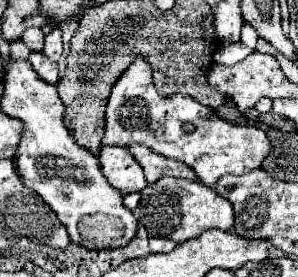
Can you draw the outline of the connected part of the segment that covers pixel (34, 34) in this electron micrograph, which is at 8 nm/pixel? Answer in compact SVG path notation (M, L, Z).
M29 28L23 32L21 40L27 44L29 50L43 50L43 44L45 44L45 34L41 28Z

